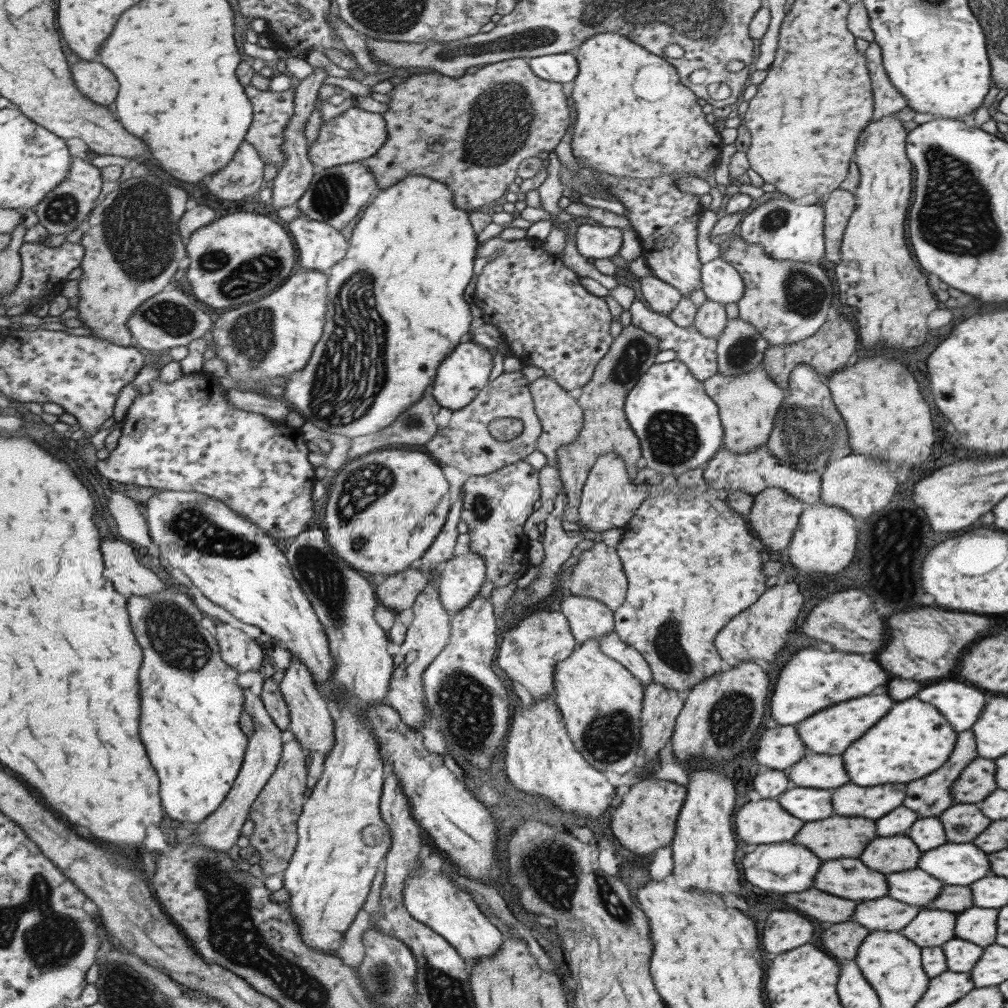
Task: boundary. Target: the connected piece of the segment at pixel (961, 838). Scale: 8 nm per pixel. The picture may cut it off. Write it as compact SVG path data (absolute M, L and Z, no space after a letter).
M954 803L945 807L938 819L947 843L971 843L975 835L991 823L979 808L976 803Z

